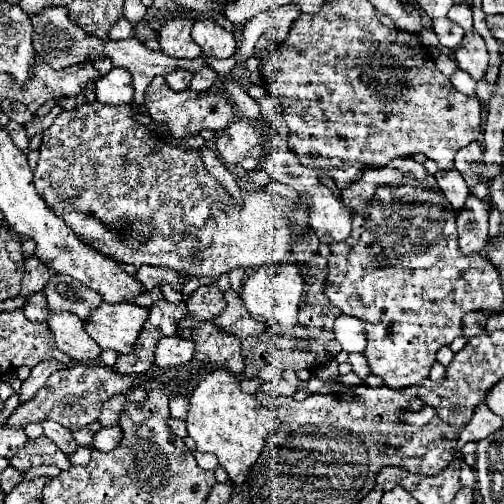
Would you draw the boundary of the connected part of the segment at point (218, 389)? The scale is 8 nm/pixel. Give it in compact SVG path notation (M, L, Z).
M222 367L210 371L192 391L186 423L188 435L194 439L196 449L214 453L234 483L242 483L246 479L246 473L256 463L266 437L280 427L280 419L274 411L260 405L254 395L240 391L236 377Z

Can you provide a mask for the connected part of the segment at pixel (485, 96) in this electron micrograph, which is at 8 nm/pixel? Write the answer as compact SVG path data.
M478 81L478 85L476 85L476 95L478 95L478 99L480 101L490 101L492 99L492 95L494 95L494 91L496 91L496 87L498 87L498 81L496 83L490 83L490 81Z

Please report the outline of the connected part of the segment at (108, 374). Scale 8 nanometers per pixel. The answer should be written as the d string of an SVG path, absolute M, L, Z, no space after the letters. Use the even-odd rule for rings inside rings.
M96 363L74 365L74 367L52 373L52 377L48 377L46 385L42 389L38 389L36 397L32 397L32 401L26 401L24 405L20 405L20 409L16 409L6 423L14 425L14 427L24 427L28 421L38 423L40 419L50 417L52 421L64 425L66 429L80 429L98 419L98 411L108 397L124 393L126 389L134 387L134 383L138 379L140 377L134 377L134 375L118 375L112 369L108 369L106 365L96 365Z

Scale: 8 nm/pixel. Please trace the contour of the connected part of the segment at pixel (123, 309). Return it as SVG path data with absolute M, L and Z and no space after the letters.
M102 302L96 309L92 309L90 319L84 323L86 333L102 347L112 349L116 353L130 353L136 337L140 335L144 323L148 321L148 307L138 306L132 303L108 304Z

